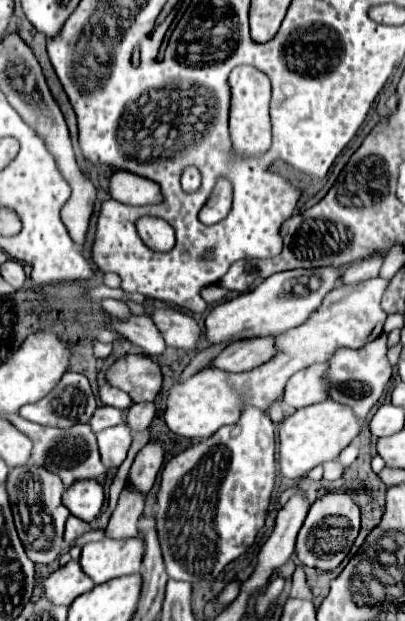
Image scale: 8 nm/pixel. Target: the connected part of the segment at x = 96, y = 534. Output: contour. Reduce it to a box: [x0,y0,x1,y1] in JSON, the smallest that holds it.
[75,527,106,547]

